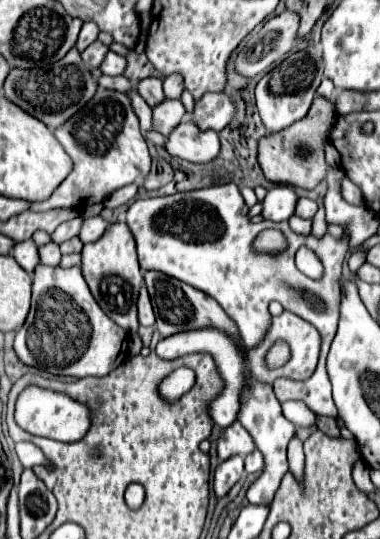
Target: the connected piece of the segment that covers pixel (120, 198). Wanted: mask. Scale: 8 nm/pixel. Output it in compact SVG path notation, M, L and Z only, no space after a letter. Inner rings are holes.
M127 185L127 187L115 191L109 199L105 199L105 207L111 207L111 209L121 207L121 205L129 203L135 197L135 193L137 193L137 185Z

